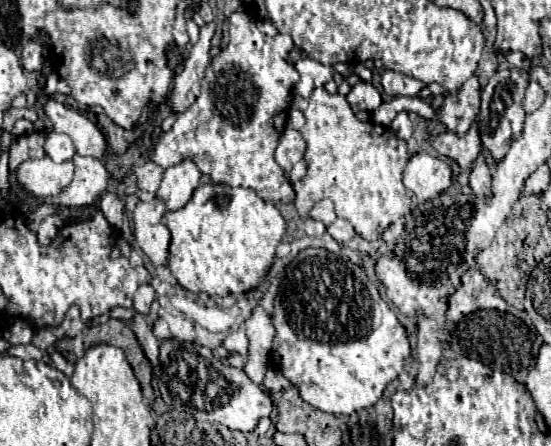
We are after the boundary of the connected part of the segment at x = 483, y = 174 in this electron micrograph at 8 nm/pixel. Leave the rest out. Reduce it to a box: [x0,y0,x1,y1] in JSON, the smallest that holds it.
[470,164,490,196]

